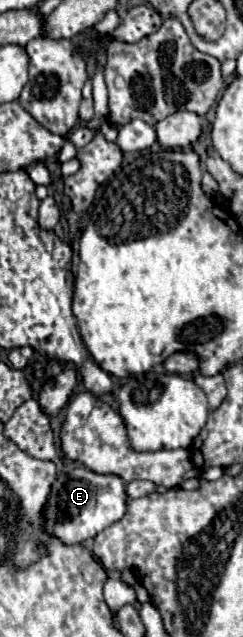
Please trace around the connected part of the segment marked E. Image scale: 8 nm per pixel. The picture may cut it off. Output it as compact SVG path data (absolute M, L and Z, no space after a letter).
M74 468L72 472L60 474L56 478L54 486L52 486L52 494L50 494L46 510L44 510L44 516L46 516L44 530L58 536L64 544L82 544L86 538L94 538L98 532L108 528L110 524L118 522L126 512L126 502L128 502L126 482L120 476L116 476L116 474L96 474L88 468Z

